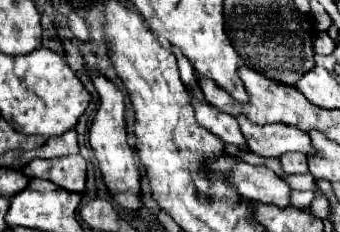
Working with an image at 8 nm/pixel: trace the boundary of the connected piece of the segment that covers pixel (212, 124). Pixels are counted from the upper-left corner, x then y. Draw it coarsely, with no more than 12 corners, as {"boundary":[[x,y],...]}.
{"boundary":[[192,96],[198,124],[226,144],[246,146],[236,118]]}

